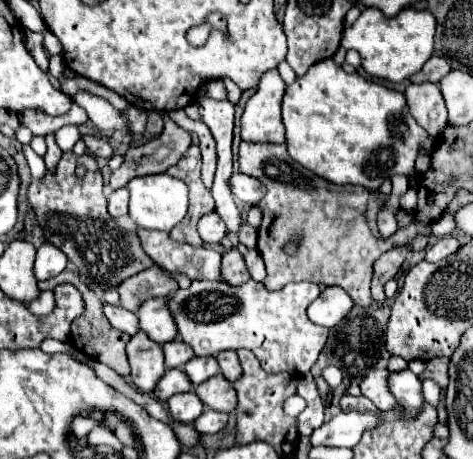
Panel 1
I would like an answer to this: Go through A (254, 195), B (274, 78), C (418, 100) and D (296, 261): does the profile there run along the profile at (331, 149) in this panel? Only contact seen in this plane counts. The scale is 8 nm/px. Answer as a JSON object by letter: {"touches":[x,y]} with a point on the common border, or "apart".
{"A":"apart","B":{"touches":[281,115]},"C":{"touches":[415,118]},"D":{"touches":[322,176]}}

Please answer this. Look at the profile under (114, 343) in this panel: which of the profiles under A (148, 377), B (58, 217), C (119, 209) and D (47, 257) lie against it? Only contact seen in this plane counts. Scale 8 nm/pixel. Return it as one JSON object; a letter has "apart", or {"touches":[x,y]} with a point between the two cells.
{"A":{"touches":[126,355]},"B":{"touches":[85,283]},"C":"apart","D":{"touches":[54,276]}}

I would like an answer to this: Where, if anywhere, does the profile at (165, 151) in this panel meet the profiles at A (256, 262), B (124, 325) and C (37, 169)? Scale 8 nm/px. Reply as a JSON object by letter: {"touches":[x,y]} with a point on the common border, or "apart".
{"A":"apart","B":"apart","C":"apart"}

